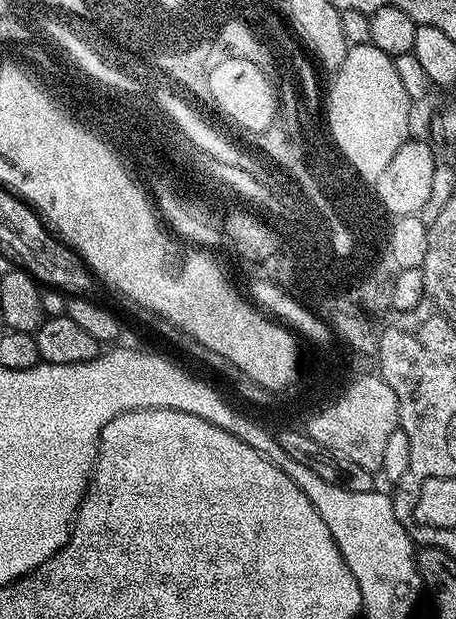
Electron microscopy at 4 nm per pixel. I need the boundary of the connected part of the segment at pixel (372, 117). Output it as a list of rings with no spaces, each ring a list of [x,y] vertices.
[[[348,45],[345,60],[341,60],[338,70],[334,71],[331,82],[331,91],[325,94],[325,113],[327,124],[332,130],[332,139],[335,141],[334,149],[343,153],[343,158],[367,181],[373,184],[385,172],[389,160],[397,156],[397,148],[409,141],[411,134],[411,97],[405,92],[401,80],[397,77],[395,60],[381,48],[372,46]]]

